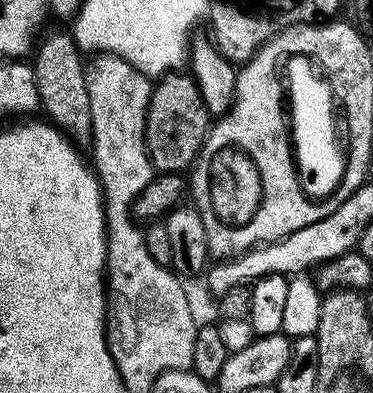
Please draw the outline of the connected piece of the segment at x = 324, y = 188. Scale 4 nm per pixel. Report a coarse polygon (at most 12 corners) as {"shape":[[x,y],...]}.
{"shape":[[307,46],[283,50],[287,152],[311,184],[341,190],[347,139],[332,80]]}

